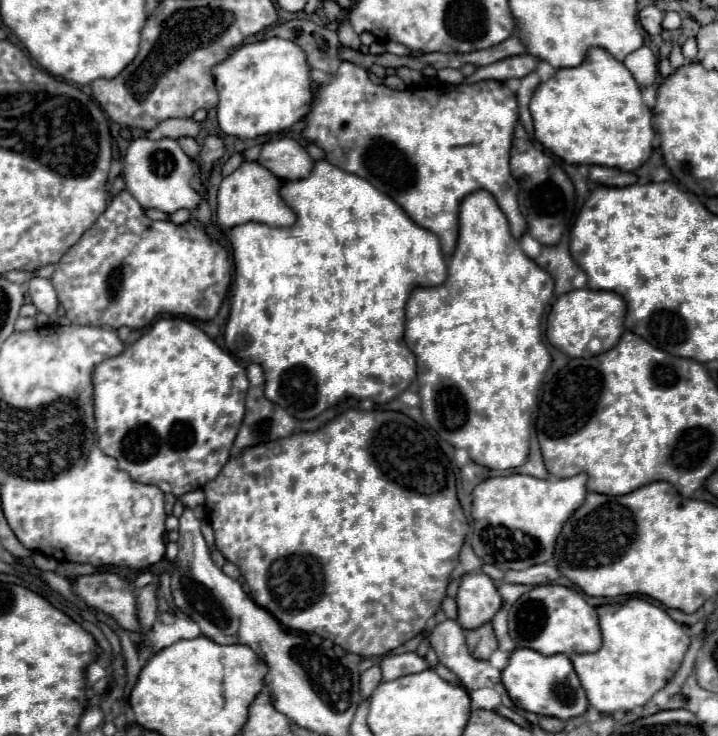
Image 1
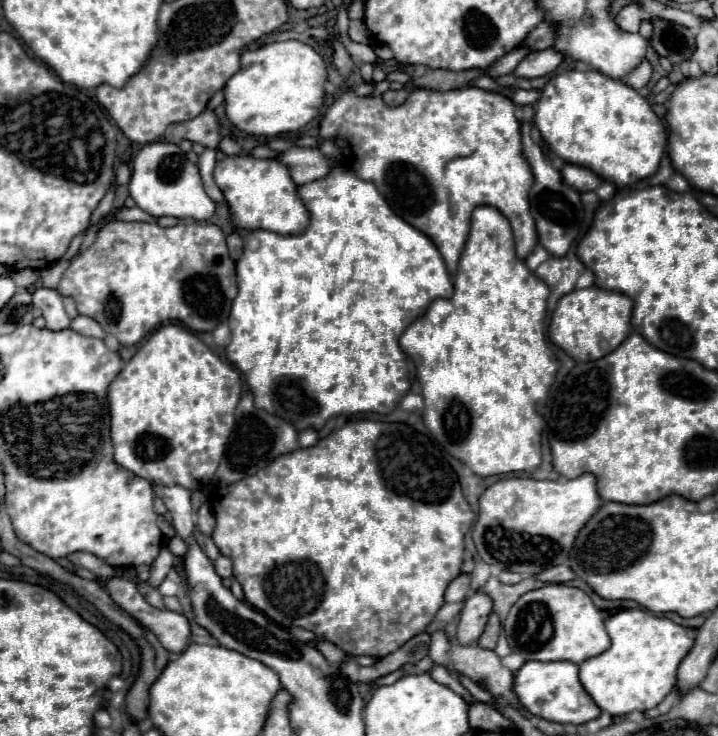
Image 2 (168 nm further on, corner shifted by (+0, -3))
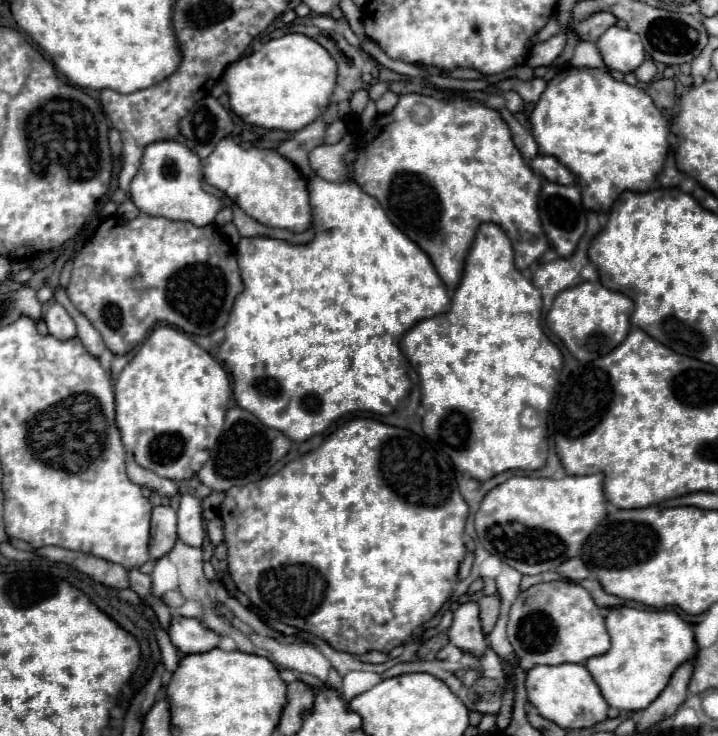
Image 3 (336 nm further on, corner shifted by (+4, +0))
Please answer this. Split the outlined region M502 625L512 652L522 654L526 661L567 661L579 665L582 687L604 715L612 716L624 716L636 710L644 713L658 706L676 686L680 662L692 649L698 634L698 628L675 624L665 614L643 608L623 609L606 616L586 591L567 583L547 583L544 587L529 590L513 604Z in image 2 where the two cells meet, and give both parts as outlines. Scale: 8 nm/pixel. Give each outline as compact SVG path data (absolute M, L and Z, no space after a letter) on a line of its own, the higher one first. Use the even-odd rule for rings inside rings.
M547 583L520 596L502 625L512 652L522 654L526 661L567 661L580 665L611 646L605 619L606 614L594 605L586 591L567 583Z
M643 608L623 609L612 613L606 616L605 627L610 636L611 646L606 652L594 658L588 658L579 665L579 679L582 687L590 694L604 715L624 716L636 710L644 713L655 708L676 686L680 662L692 649L698 628L675 624L665 614L656 614Z

